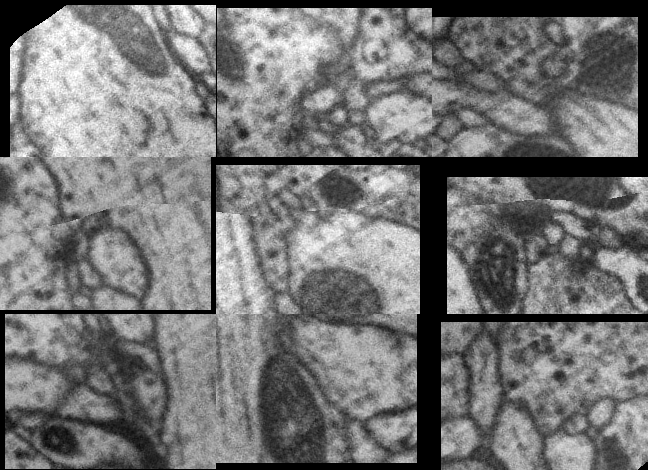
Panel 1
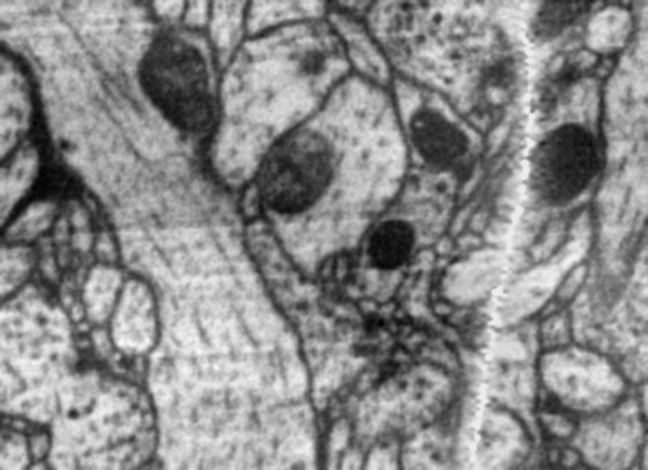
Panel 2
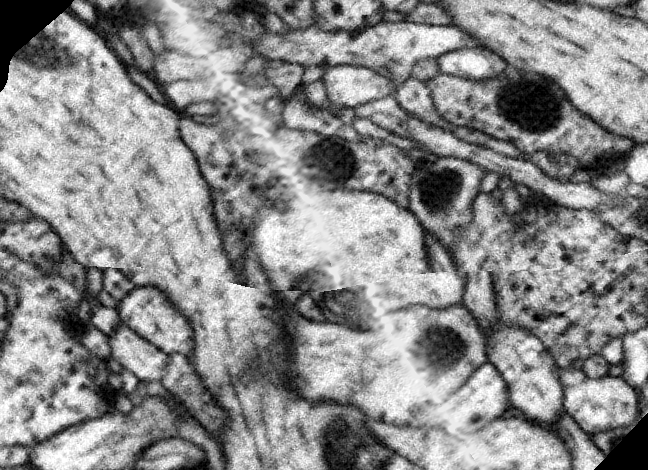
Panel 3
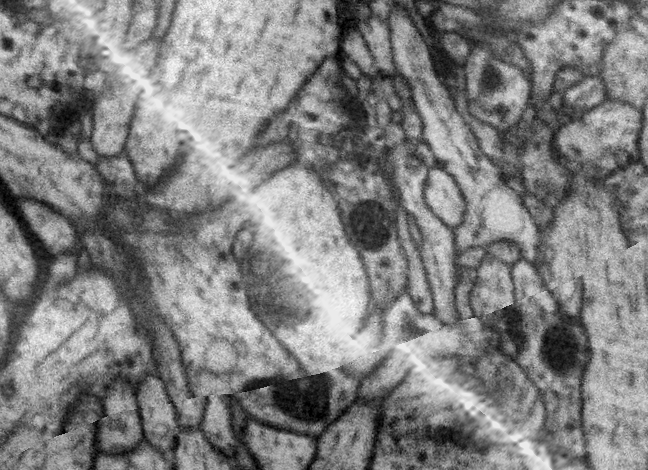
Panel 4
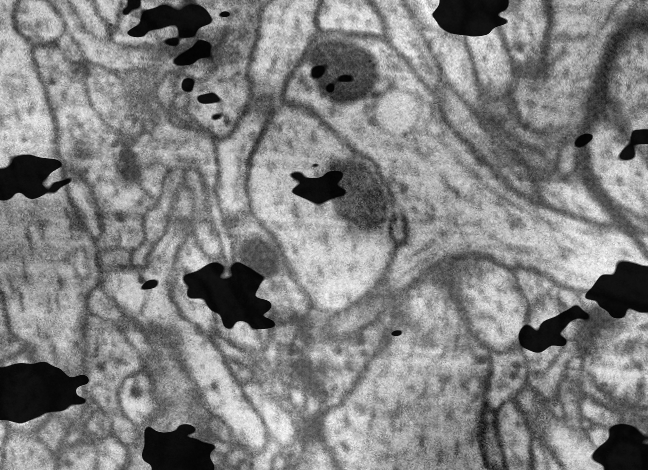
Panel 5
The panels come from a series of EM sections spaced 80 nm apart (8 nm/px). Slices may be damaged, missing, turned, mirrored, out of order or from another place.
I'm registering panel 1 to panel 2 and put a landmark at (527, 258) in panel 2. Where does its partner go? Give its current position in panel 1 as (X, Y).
(460, 122)

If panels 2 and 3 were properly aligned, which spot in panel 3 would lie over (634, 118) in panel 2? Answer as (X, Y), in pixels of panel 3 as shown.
(608, 85)

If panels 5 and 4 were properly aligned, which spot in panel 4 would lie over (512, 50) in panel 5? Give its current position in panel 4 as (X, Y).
(97, 398)

